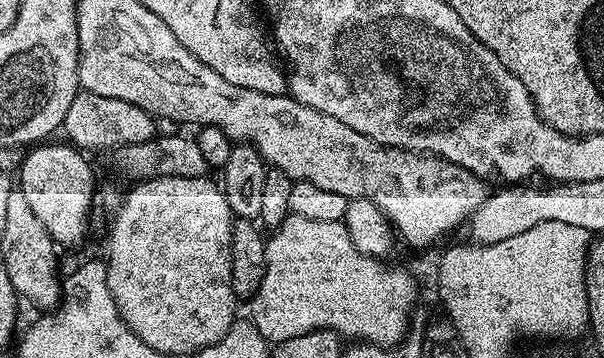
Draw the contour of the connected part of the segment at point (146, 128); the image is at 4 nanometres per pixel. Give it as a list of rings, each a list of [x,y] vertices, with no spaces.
[[[78,90],[75,101],[71,101],[71,109],[67,109],[63,132],[66,135],[64,138],[82,152],[109,153],[118,147],[154,138],[153,123],[154,116],[139,109],[139,105],[131,105],[131,101],[119,101],[119,97],[99,97],[99,93]]]

